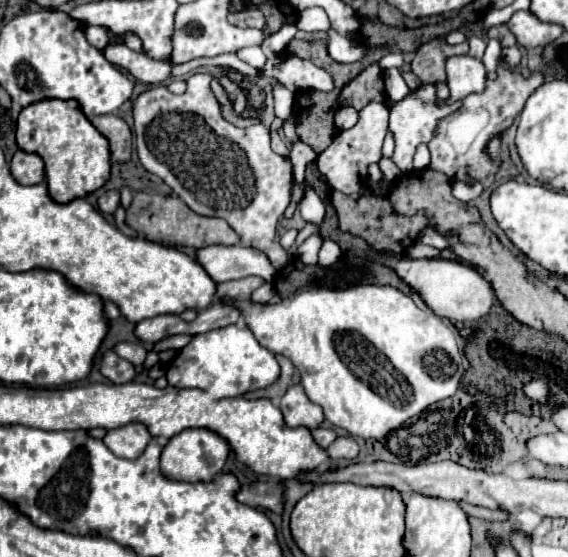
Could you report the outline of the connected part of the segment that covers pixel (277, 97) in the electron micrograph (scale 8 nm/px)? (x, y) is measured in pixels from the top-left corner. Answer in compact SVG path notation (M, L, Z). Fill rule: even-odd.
M276 82L272 86L272 96L274 96L274 114L276 114L276 118L286 120L290 116L290 112L292 112L294 94L286 86L282 86L280 82Z

